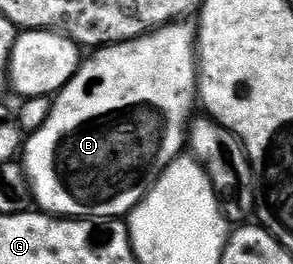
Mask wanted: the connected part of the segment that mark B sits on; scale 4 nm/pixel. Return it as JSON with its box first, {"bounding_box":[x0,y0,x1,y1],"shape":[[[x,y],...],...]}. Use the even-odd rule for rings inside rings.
{"bounding_box":[21,22,199,220],"shape":[[[170,22],[161,28],[152,28],[150,32],[144,33],[143,36],[137,36],[132,40],[126,40],[125,42],[121,42],[120,44],[108,44],[106,48],[101,48],[90,53],[91,56],[82,61],[78,70],[73,74],[73,78],[69,83],[67,83],[62,90],[58,92],[58,94],[52,99],[51,109],[49,110],[49,116],[45,118],[45,122],[42,126],[39,127],[36,132],[30,133],[26,137],[25,143],[21,148],[21,163],[24,168],[27,169],[27,177],[31,179],[31,194],[34,200],[34,203],[38,205],[42,211],[48,214],[54,214],[59,218],[90,218],[92,220],[113,220],[116,218],[126,217],[130,212],[135,209],[135,207],[142,202],[143,197],[147,195],[148,192],[151,191],[151,187],[154,186],[156,180],[159,179],[159,175],[165,171],[166,168],[170,166],[170,164],[179,159],[181,153],[184,151],[185,145],[189,140],[189,125],[192,123],[193,115],[191,116],[191,111],[194,110],[195,104],[197,108],[197,89],[199,87],[199,69],[197,67],[197,28],[194,23],[185,24],[189,22]],[[47,180],[55,180],[55,184],[67,184],[67,192],[75,192],[75,200],[83,200],[83,204],[87,204],[87,208],[75,208],[75,200],[71,200],[71,196],[67,196],[67,192],[59,192],[59,188],[55,188],[55,184],[51,184],[51,200],[47,200]]]}

